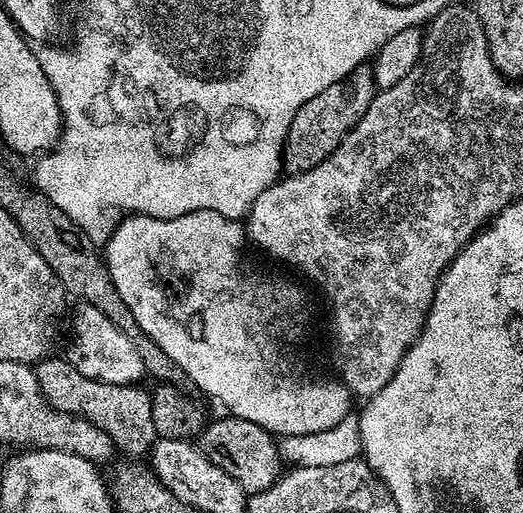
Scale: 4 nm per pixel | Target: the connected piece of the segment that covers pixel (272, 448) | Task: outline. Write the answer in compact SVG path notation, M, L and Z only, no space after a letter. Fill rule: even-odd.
M222 415L222 420L210 419L199 437L199 448L207 459L221 467L242 487L252 494L267 490L283 474L283 457L272 432L255 426L238 416Z

